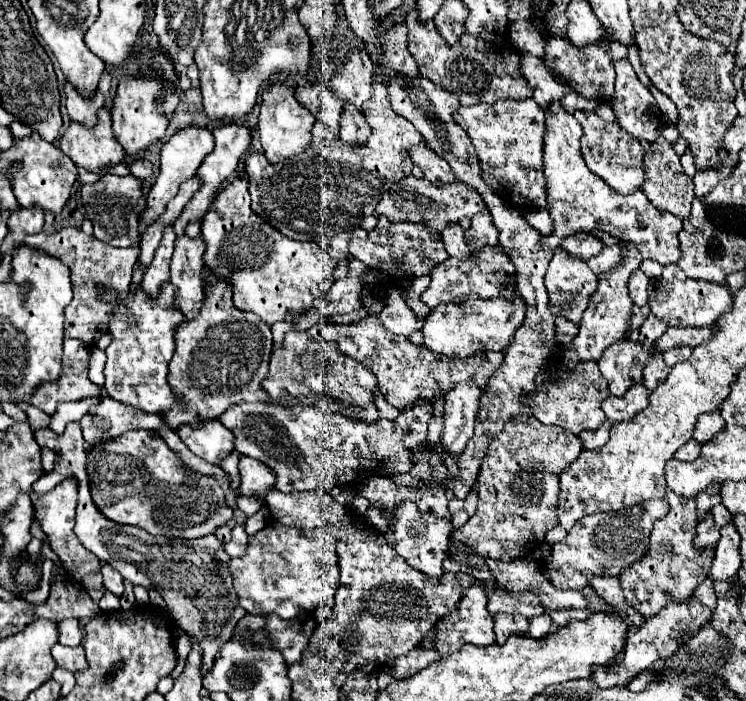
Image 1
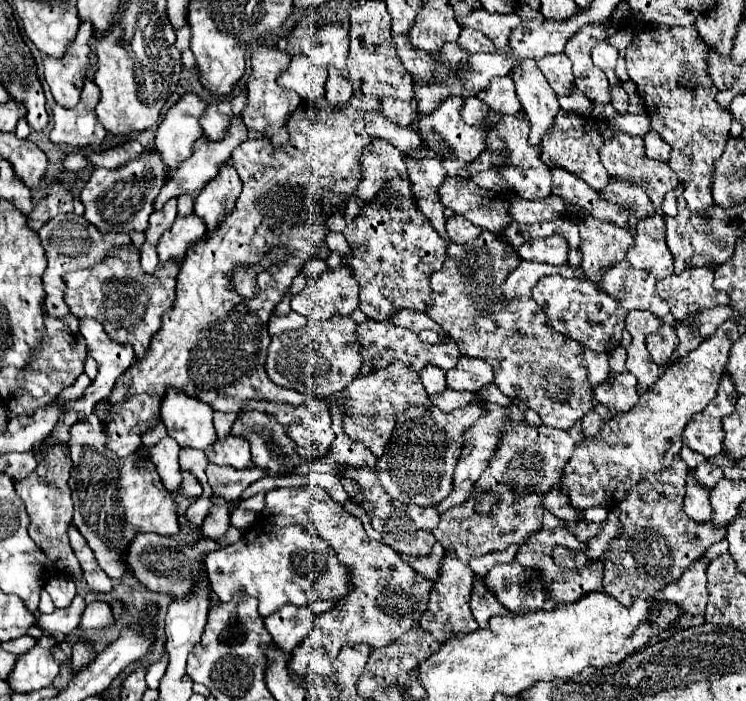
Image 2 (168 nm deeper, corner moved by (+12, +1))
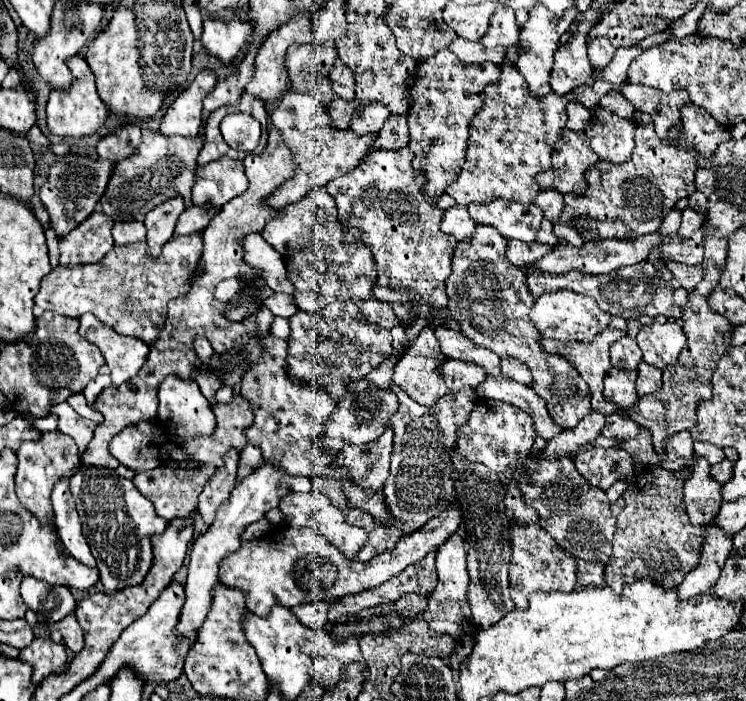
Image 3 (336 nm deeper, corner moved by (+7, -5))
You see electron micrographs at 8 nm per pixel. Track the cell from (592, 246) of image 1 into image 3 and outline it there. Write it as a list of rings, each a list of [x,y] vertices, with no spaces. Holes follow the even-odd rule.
[[[517,239],[507,241],[507,259],[523,271],[525,271],[525,267],[533,265],[537,259],[541,259],[549,251],[553,251],[553,245],[545,245],[545,243],[537,243],[537,241],[521,243]]]

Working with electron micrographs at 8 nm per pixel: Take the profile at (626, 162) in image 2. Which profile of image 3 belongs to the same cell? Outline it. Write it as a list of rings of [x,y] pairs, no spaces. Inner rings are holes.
[[[599,109],[587,123],[585,135],[591,141],[593,151],[613,163],[625,163],[631,159],[635,145],[635,125],[633,121],[621,119],[605,109]]]

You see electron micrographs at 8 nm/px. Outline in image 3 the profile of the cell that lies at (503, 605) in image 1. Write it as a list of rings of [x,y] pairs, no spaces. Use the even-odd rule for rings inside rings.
[[[539,525],[513,527],[513,563],[509,563],[509,587],[511,599],[517,609],[525,609],[529,595],[551,593],[551,591],[573,591],[575,589],[575,559],[557,549],[551,535],[545,535]]]

